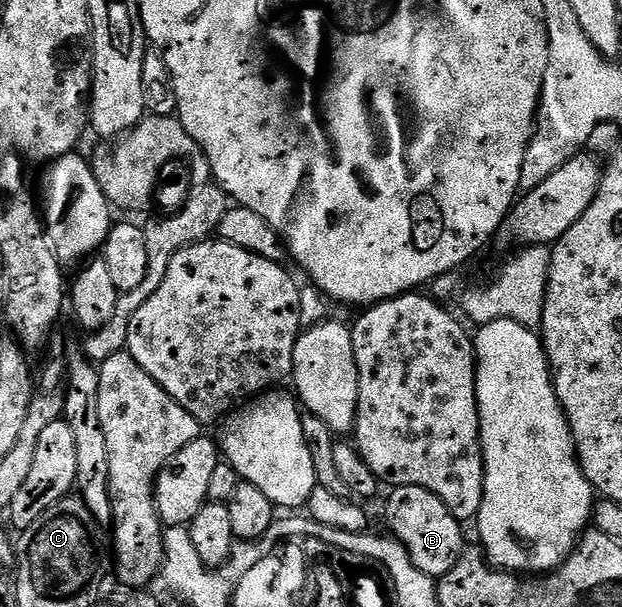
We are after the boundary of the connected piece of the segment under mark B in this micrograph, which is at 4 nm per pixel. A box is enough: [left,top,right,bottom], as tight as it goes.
[387,487,463,577]

